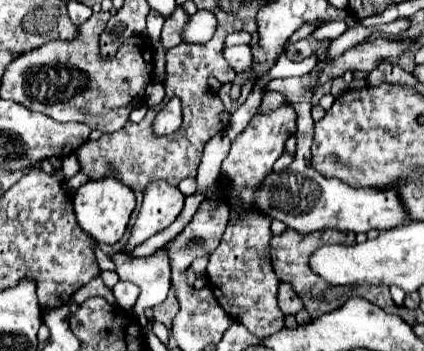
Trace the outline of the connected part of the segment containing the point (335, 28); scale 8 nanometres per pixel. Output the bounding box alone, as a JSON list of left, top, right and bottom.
[313,20,347,40]

